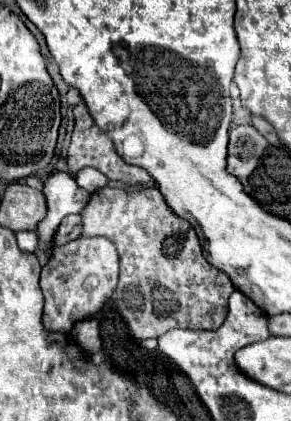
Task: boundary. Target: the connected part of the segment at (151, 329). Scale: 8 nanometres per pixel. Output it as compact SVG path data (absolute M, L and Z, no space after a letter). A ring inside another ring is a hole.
M104 186L92 194L88 206L80 212L82 216L82 236L104 236L112 240L120 254L120 280L116 286L116 306L126 322L130 334L136 340L158 338L170 328L190 328L190 330L216 330L228 312L228 298L234 292L230 278L216 270L202 256L202 246L196 232L184 218L172 214L160 190L142 188L142 190L120 190Z

